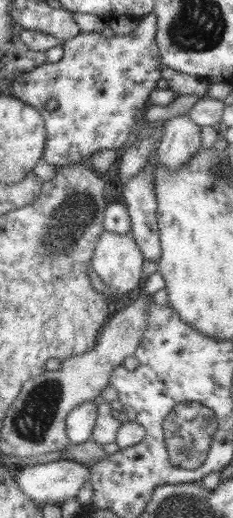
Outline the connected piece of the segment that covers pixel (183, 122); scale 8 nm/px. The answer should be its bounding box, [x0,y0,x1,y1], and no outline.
[156,114,201,171]

